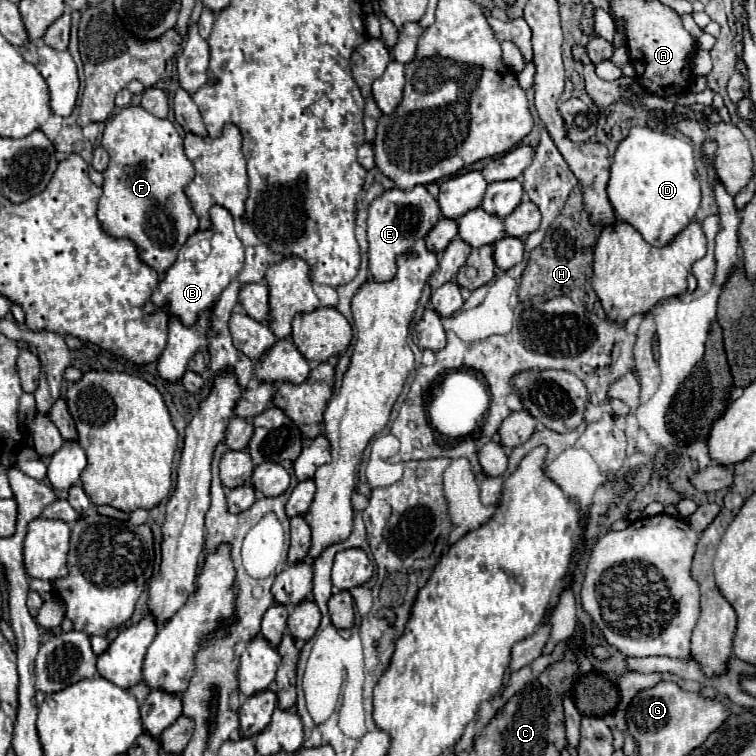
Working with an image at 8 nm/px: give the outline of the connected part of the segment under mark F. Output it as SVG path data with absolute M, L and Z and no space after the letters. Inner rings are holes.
M126 106L106 122L102 146L110 154L110 166L104 170L104 194L98 204L98 220L106 234L114 238L128 238L136 244L142 262L154 268L160 276L176 262L184 242L198 230L198 216L194 214L184 186L194 178L194 166L182 148L182 136L170 120L162 120L146 112L142 106Z

